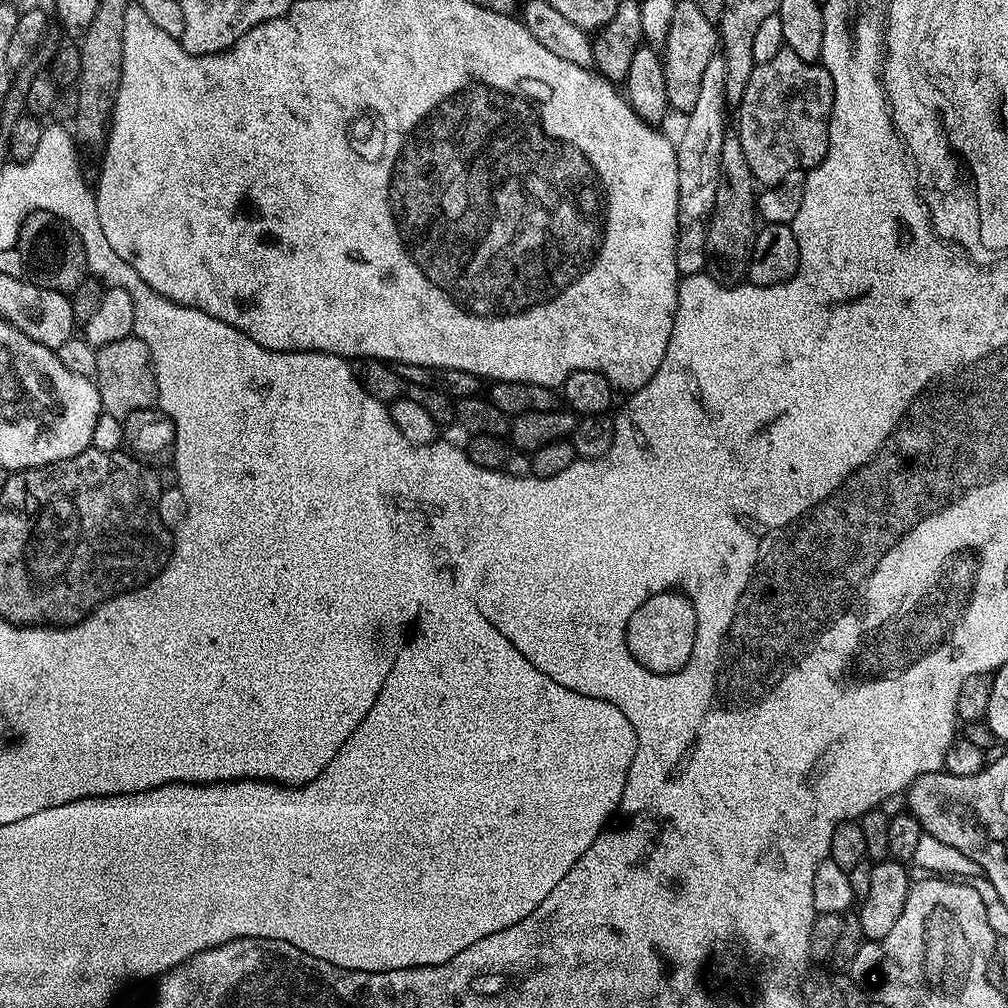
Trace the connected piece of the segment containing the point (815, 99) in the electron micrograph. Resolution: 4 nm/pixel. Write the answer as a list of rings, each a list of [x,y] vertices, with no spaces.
[[[785,47],[778,50],[770,62],[757,64],[754,74],[750,74],[750,82],[746,82],[746,94],[742,94],[742,102],[738,105],[738,135],[753,181],[760,186],[780,184],[786,174],[793,173],[794,170],[807,173],[808,169],[817,168],[828,152],[828,127],[833,106],[834,82],[823,63],[806,62],[798,58],[794,50]]]

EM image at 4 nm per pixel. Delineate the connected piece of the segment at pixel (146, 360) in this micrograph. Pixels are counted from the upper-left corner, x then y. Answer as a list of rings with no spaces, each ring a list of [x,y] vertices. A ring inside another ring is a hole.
[[[130,335],[118,342],[102,346],[96,353],[94,391],[103,415],[125,420],[134,410],[157,407],[156,375],[150,358],[150,350],[144,340]]]

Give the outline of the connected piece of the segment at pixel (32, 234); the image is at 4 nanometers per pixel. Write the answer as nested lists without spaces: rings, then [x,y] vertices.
[[[35,210],[27,213],[20,222],[14,244],[22,254],[27,275],[32,283],[46,290],[70,294],[88,276],[86,250],[78,234],[74,234],[74,230],[70,230],[70,226],[63,224],[54,214]]]

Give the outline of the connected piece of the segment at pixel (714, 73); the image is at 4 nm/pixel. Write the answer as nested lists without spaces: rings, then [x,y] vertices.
[[[723,55],[710,58],[710,66],[702,73],[698,99],[694,110],[686,114],[688,120],[675,141],[676,165],[678,166],[678,230],[676,231],[676,268],[681,277],[693,276],[706,268],[706,234],[712,221],[716,205],[718,182],[720,181],[720,159],[724,129],[724,108],[726,109],[726,62]]]

